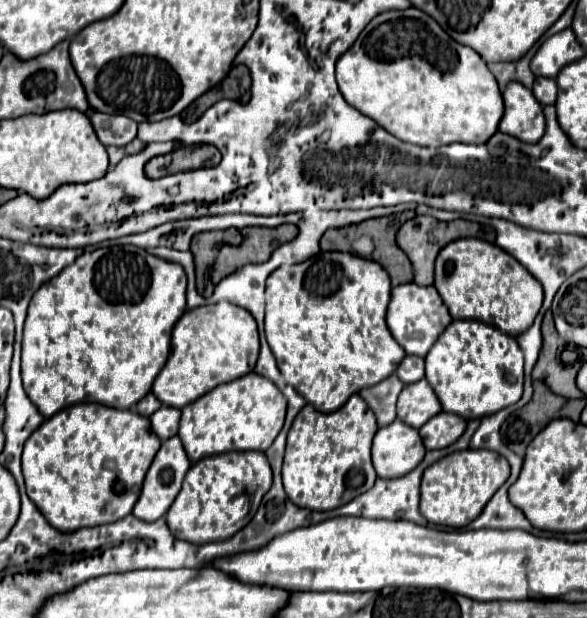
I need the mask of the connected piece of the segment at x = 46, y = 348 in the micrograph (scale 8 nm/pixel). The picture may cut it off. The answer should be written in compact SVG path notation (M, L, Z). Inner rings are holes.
M111 246L83 252L67 270L45 282L31 300L21 376L31 402L49 418L77 402L99 402L111 408L133 408L143 398L169 356L175 322L185 312L187 276L175 262L157 258L137 246Z

